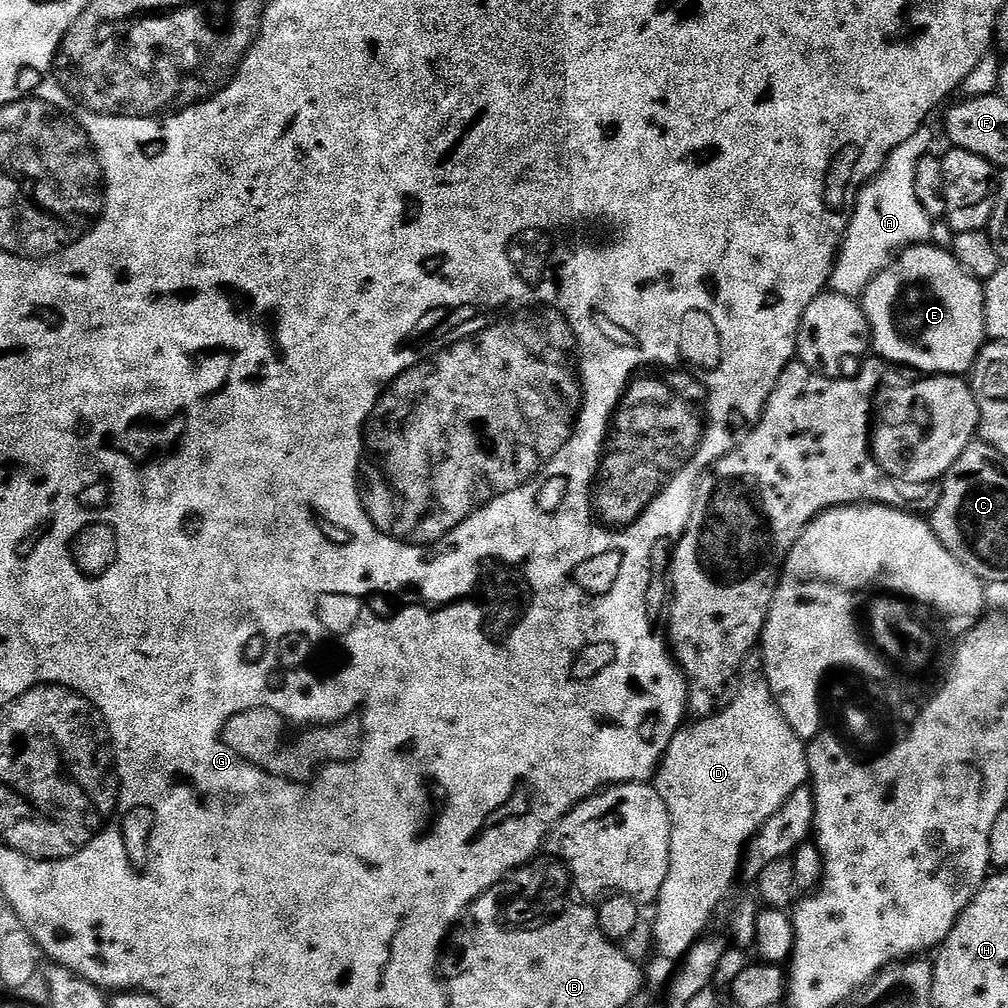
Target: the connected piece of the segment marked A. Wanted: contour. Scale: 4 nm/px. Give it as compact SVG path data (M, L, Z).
M931 127L919 128L902 146L898 146L886 158L882 170L869 180L856 196L856 207L853 208L848 222L848 231L844 233L844 239L840 245L840 251L836 253L836 263L832 265L831 291L853 298L863 297L864 292L874 282L876 275L892 263L897 255L913 244L926 244L933 239L932 228L934 222L922 210L918 198L914 195L914 166L922 162L922 158L933 151Z

